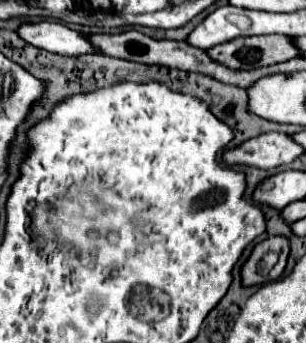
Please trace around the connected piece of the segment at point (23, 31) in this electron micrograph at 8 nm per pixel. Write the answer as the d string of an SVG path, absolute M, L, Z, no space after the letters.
M38 21L38 23L22 23L18 27L18 37L26 43L58 53L58 55L82 55L82 53L96 53L96 49L88 43L86 35L68 29L56 21Z

